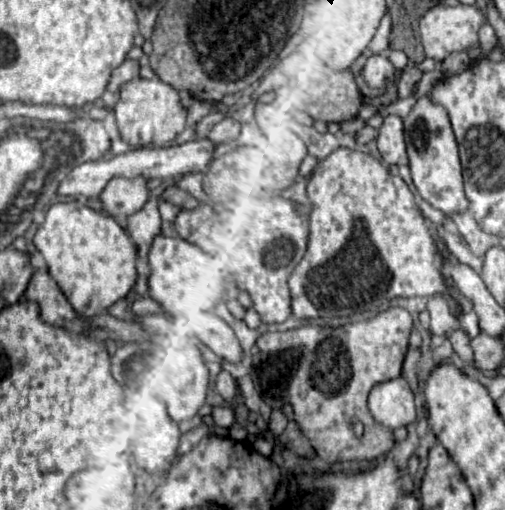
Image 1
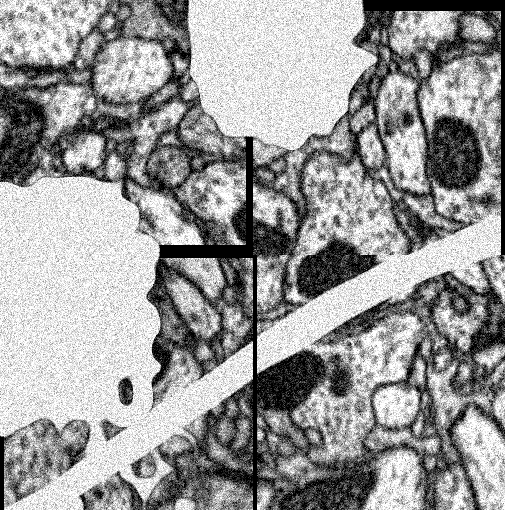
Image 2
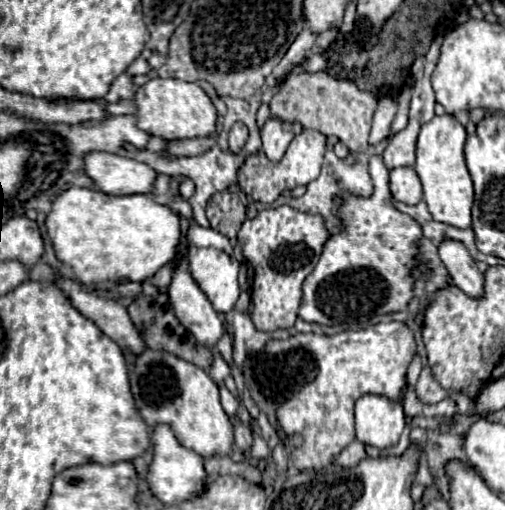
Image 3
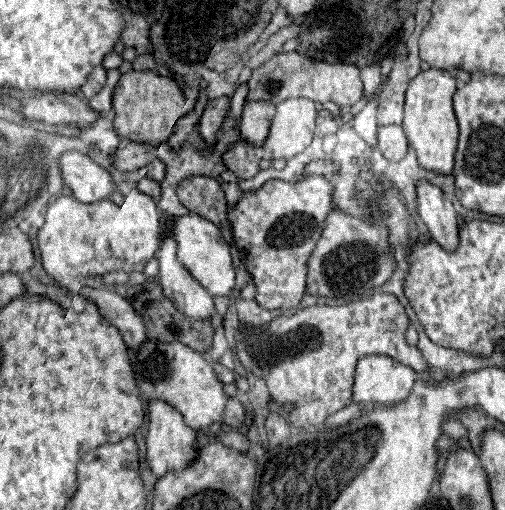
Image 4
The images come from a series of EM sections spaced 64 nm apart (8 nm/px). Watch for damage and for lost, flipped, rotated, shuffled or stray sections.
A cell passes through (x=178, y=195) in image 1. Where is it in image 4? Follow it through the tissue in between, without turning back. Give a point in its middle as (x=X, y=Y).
(x=202, y=196)

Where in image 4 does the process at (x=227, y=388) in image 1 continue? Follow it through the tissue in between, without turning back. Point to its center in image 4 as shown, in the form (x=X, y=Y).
(x=234, y=414)

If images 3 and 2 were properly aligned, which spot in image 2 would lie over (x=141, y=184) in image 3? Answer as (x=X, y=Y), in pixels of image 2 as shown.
(x=89, y=157)

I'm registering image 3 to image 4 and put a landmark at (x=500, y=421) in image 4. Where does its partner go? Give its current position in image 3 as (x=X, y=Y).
(x=479, y=475)

